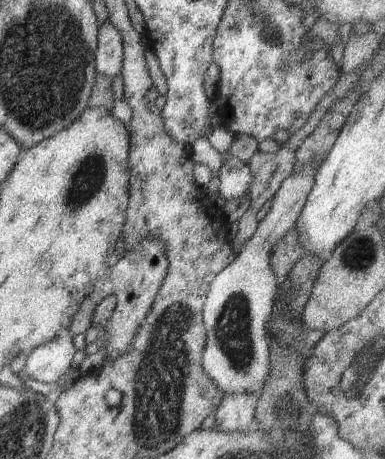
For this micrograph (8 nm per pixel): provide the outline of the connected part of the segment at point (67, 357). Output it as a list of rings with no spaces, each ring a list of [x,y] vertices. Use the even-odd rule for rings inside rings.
[[[67,333],[55,340],[31,350],[25,358],[24,374],[36,382],[48,385],[56,383],[68,372],[77,350]]]

